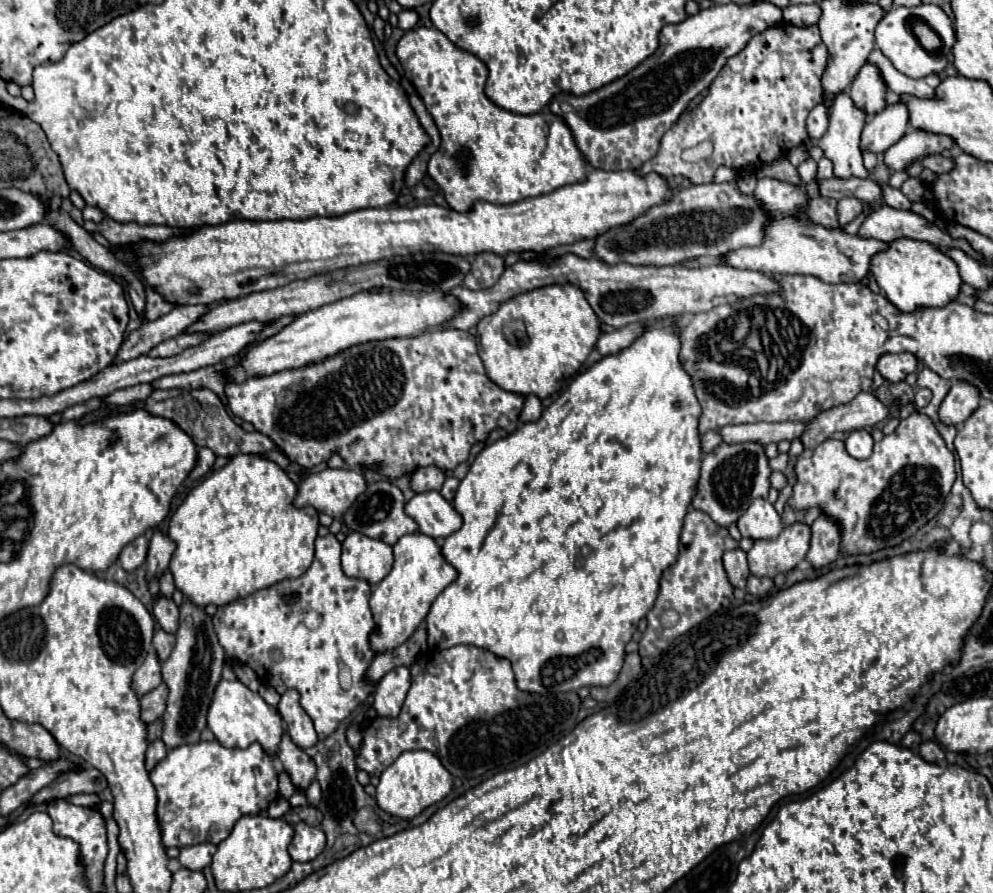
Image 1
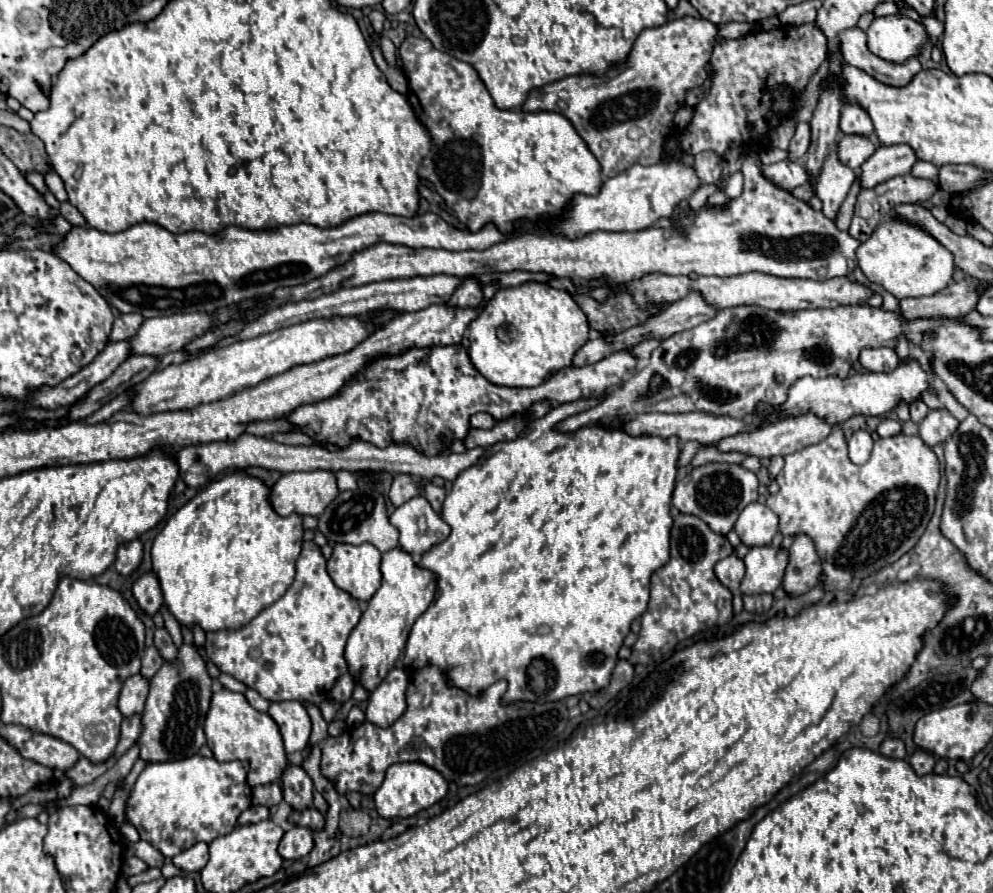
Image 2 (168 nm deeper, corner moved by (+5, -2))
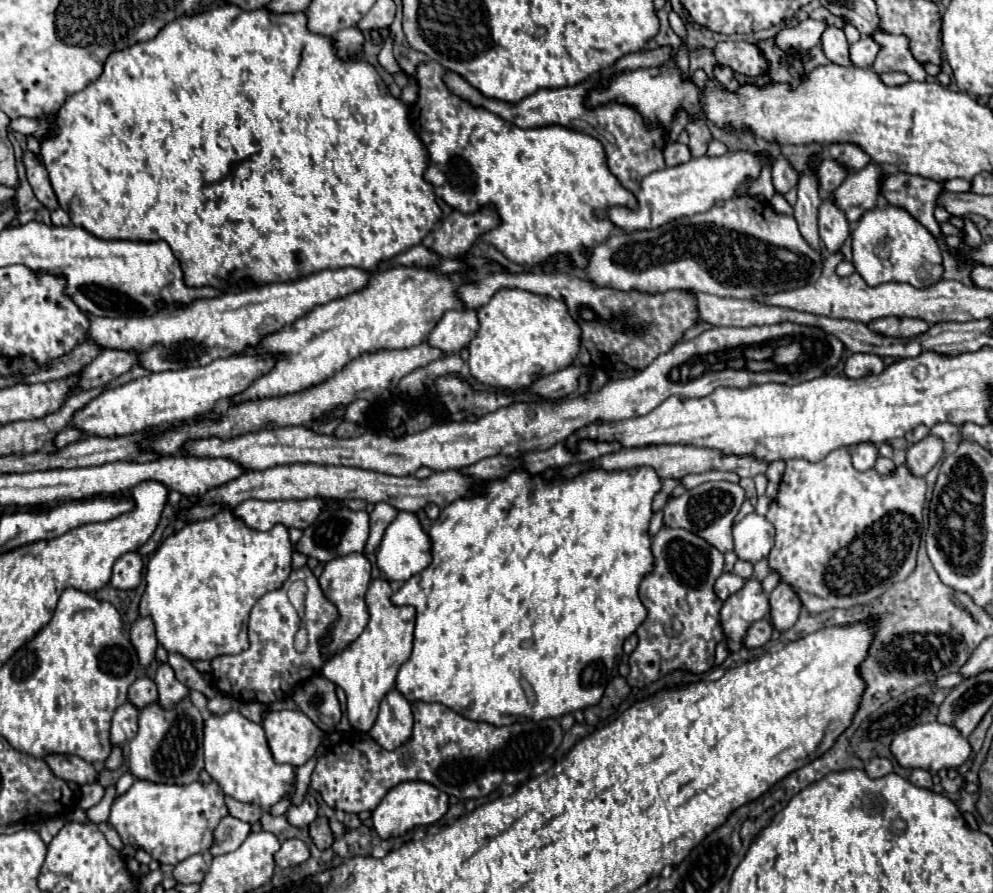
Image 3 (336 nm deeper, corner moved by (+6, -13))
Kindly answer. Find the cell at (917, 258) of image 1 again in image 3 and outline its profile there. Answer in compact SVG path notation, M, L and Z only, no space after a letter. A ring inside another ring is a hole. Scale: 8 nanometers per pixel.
M893 204L867 210L851 232L853 266L869 286L885 282L907 282L915 288L927 288L941 280L943 264L935 236L919 224L905 208Z

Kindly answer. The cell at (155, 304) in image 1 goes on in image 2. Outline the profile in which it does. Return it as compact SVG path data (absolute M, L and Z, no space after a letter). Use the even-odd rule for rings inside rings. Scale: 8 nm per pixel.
M128 313L128 315L120 315L114 321L112 333L110 333L110 341L122 341L122 339L130 339L134 333L138 333L140 325L144 323L144 317L140 313Z

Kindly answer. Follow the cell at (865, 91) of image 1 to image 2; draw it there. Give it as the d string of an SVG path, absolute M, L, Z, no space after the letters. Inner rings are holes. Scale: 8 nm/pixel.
M846 103L842 107L842 117L840 117L840 129L842 133L856 133L856 135L872 135L874 125L870 121L870 115L858 105L858 103Z

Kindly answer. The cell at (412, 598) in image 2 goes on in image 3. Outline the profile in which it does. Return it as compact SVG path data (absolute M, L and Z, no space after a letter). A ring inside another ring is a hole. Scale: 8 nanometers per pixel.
M385 578L371 582L365 594L369 622L363 634L351 646L347 646L341 654L325 662L325 666L321 668L321 676L325 676L327 680L335 682L337 686L345 690L347 718L349 718L349 724L357 732L369 732L369 728L373 728L377 720L377 712L379 712L379 702L389 690L393 690L399 668L411 656L415 608L391 604L391 594L393 594L391 584Z

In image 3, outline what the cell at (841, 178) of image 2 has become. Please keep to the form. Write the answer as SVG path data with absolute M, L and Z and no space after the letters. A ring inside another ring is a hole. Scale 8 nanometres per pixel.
M827 196L819 206L819 236L825 244L825 250L829 254L839 252L849 232L851 228L845 214L833 204L831 196Z

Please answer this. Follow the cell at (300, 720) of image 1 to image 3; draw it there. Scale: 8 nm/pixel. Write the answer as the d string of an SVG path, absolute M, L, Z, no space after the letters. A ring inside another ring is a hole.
M299 710L269 712L269 716L263 720L263 730L273 760L295 768L305 764L315 754L325 736L321 728L317 728Z

